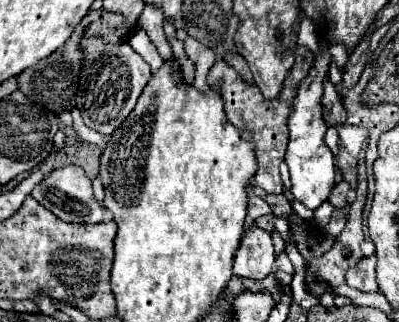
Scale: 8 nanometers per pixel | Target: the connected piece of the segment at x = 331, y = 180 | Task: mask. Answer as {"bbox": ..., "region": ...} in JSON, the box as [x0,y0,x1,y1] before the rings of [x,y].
{"bbox":[285,40,335,210],"region":[[[321,40],[321,52],[315,56],[313,68],[309,70],[307,78],[299,86],[299,94],[295,98],[293,112],[289,116],[289,146],[285,154],[285,162],[291,172],[291,192],[295,200],[305,204],[309,210],[317,210],[329,197],[329,192],[335,186],[335,164],[333,164],[333,154],[329,146],[325,144],[325,132],[327,124],[323,120],[321,112],[321,96],[323,96],[323,82],[329,74],[329,64],[331,64],[331,54],[329,54],[329,44]]]}

